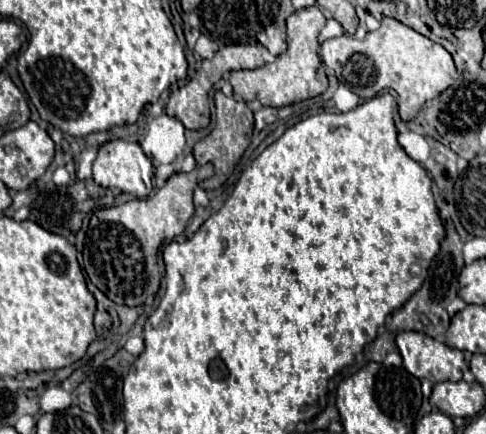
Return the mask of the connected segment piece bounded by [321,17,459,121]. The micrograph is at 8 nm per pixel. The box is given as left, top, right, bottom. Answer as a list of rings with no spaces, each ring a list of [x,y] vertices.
[[[385,17],[381,27],[367,33],[361,41],[349,35],[327,39],[321,45],[321,59],[335,71],[339,83],[349,85],[361,99],[371,99],[383,89],[397,91],[397,103],[403,121],[411,121],[425,101],[435,99],[459,77],[445,47],[391,17]]]

